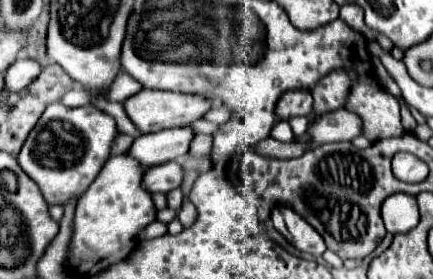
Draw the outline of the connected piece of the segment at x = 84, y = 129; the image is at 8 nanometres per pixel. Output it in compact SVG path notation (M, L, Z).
M55 102L47 106L37 126L31 130L17 160L23 172L27 172L27 176L37 182L47 204L65 206L69 200L79 200L95 180L95 176L111 156L115 138L117 124L109 114L95 110L95 106L91 104L71 110L61 102Z

